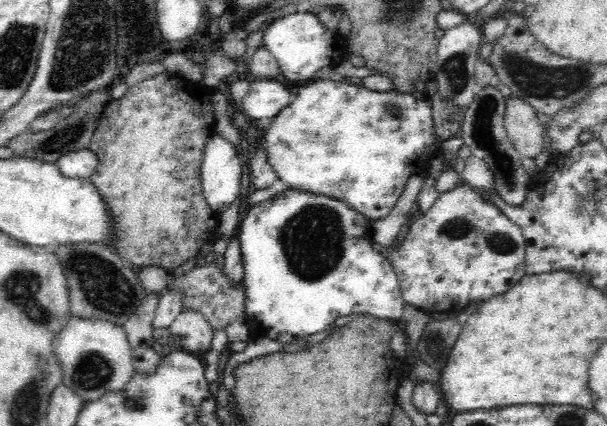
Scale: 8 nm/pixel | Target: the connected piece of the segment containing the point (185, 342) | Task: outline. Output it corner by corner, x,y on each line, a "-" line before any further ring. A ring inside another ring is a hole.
182,310
169,328
170,338
178,343
178,347
187,352
205,355
211,348
213,329
198,313
192,310

